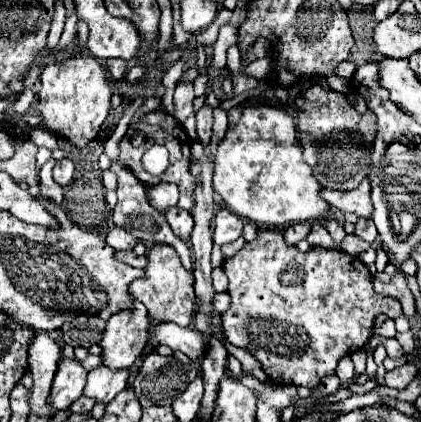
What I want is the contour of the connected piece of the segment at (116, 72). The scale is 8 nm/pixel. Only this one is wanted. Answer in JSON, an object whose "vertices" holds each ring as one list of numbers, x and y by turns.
{"vertices":[[109,59,109,61,105,61,105,67,107,67,107,71,113,79,123,79,125,77,127,63,121,61,121,59]]}

